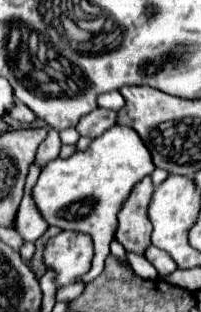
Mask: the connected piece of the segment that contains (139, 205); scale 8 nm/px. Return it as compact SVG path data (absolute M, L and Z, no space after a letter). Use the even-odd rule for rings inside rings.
M145 177L129 195L123 209L119 211L119 227L117 227L117 241L131 253L143 255L145 249L151 245L151 221L147 217L149 201L153 197L153 183Z

